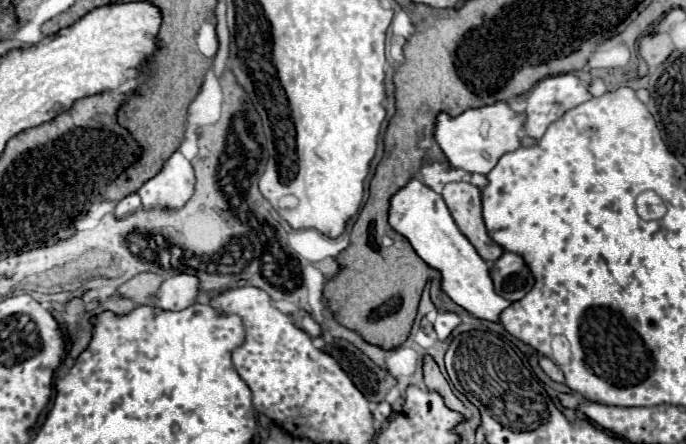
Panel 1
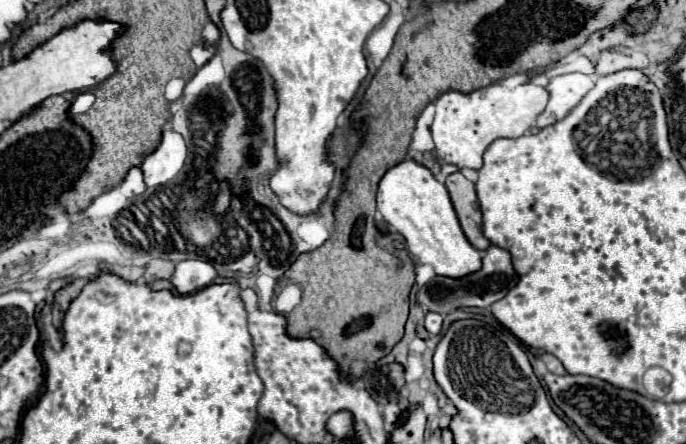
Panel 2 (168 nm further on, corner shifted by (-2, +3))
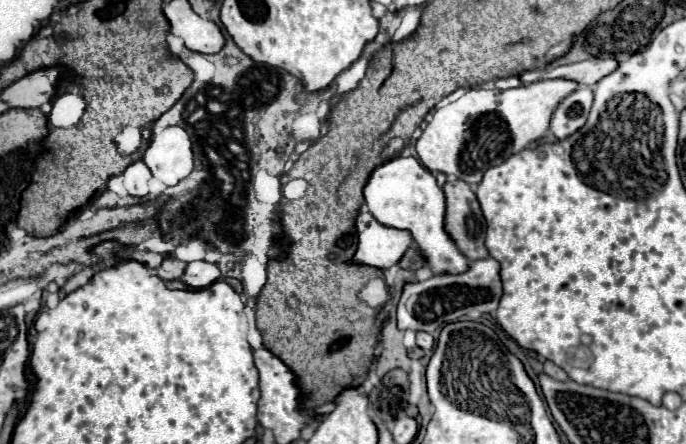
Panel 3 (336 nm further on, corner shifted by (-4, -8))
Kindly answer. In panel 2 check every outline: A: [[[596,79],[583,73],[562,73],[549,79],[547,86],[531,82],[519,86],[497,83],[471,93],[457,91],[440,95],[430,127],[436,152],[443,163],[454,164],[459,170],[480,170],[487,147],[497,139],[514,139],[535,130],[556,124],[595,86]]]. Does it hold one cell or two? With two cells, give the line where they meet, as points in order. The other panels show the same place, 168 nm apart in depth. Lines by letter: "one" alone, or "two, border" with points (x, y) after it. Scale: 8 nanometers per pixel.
A: two, border (544, 87), (548, 96), (547, 103), (535, 119), (535, 127)

